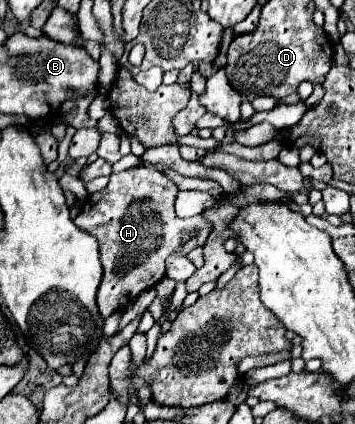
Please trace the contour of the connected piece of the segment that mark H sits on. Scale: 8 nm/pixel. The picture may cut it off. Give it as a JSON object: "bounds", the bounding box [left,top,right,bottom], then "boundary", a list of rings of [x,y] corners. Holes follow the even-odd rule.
{"bounds":[75,168,213,318],"boundary":[[[129,168],[121,174],[111,174],[107,188],[95,192],[83,204],[75,224],[93,234],[99,242],[101,262],[103,262],[103,280],[97,290],[97,308],[103,318],[111,316],[119,308],[127,306],[141,292],[153,288],[165,276],[165,260],[173,252],[191,252],[205,244],[207,236],[213,230],[213,224],[203,216],[193,216],[179,220],[175,214],[175,194],[179,188],[155,168]],[[197,226],[201,236],[181,244],[181,230]]]}

